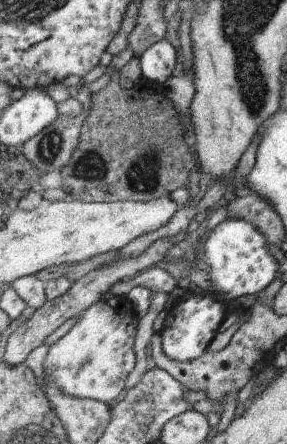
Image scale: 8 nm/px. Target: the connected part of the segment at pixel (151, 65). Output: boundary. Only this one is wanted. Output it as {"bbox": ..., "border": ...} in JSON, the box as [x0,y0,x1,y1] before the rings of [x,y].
{"bbox":[140,40,181,82],"border":[[[162,40],[150,46],[140,57],[141,75],[152,81],[164,82],[172,79],[175,65],[181,58],[169,41]]]}

